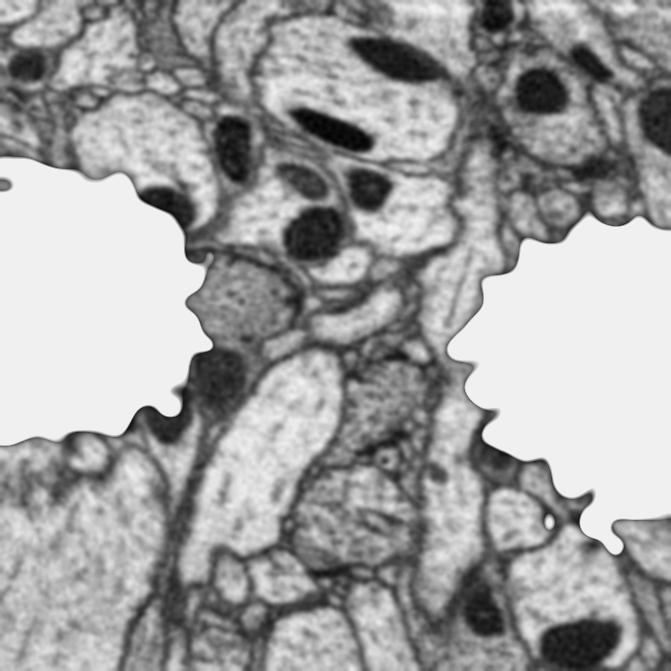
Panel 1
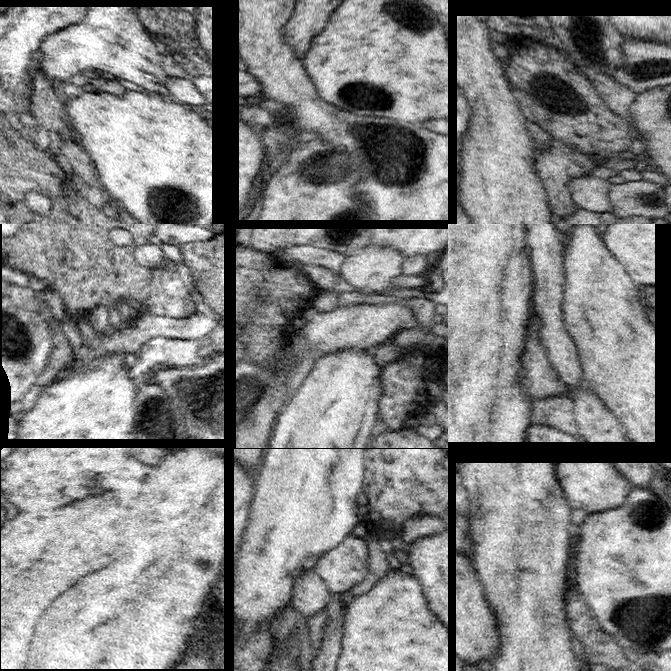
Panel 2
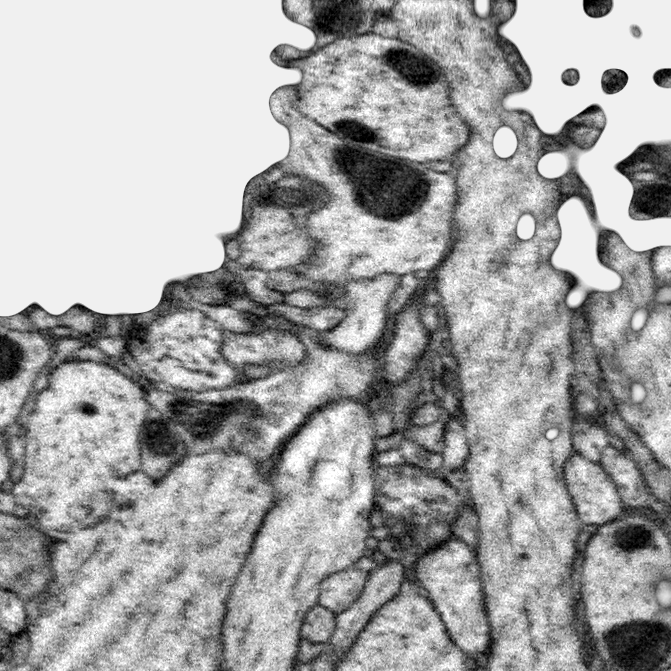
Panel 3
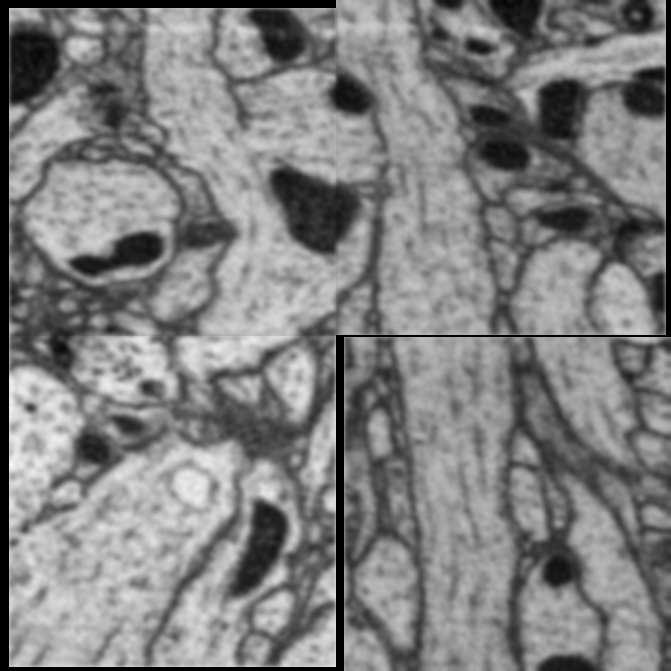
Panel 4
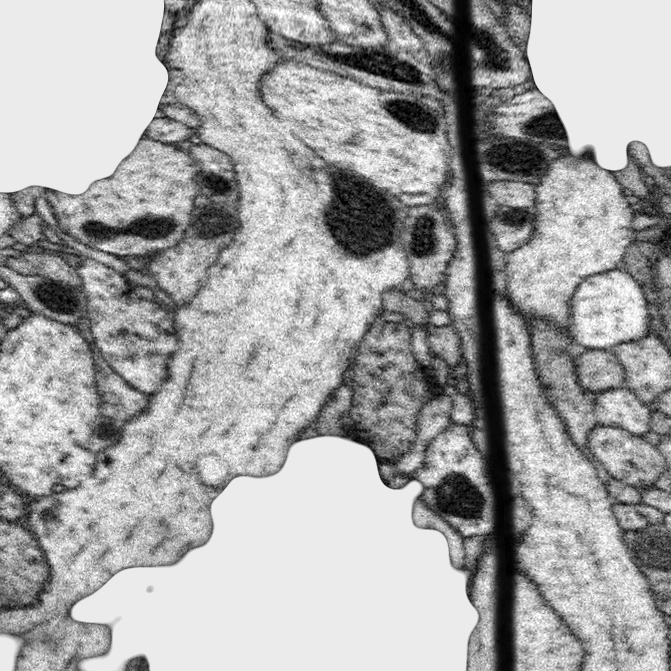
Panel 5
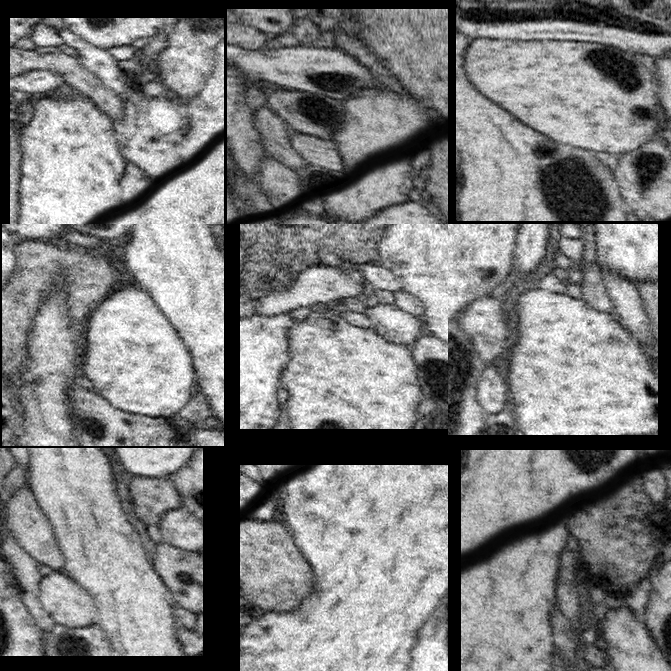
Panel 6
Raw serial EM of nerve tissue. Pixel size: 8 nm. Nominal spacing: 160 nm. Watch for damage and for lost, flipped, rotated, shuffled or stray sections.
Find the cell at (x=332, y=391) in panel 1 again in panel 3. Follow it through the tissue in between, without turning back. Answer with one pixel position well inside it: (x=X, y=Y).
(x=325, y=483)

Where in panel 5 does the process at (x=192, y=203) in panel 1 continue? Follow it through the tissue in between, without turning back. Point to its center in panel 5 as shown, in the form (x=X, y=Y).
(x=120, y=179)

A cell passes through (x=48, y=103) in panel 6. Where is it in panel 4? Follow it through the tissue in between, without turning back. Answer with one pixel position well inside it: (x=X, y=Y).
(x=20, y=440)

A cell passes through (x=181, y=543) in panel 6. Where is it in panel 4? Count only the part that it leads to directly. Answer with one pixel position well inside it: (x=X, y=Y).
(x=661, y=416)

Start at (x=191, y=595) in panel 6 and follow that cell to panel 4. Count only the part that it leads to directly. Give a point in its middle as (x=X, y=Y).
(x=664, y=457)

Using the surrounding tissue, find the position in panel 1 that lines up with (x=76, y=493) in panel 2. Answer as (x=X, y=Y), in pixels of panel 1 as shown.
(x=36, y=454)

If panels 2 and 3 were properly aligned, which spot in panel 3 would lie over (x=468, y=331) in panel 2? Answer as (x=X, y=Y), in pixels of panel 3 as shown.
(x=504, y=360)

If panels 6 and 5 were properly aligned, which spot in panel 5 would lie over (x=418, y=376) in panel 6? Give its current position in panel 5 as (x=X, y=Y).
(x=185, y=182)

